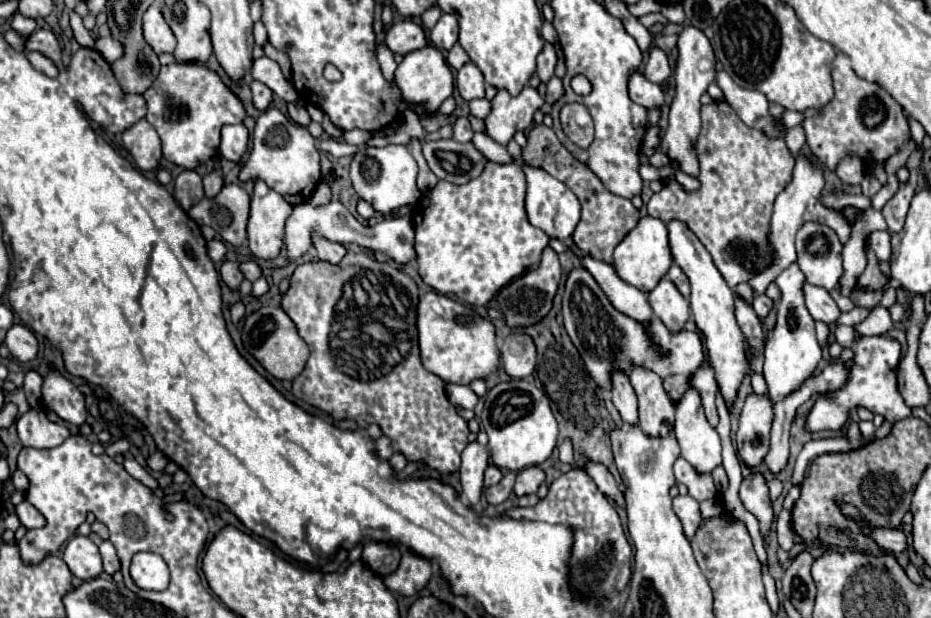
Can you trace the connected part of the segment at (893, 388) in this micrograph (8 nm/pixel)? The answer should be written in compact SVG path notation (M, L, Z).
M837 325L835 339L843 347L849 347L855 351L851 377L849 377L847 387L843 387L835 393L825 393L825 397L815 401L815 405L807 417L807 429L809 431L823 431L823 429L837 431L849 419L849 409L855 409L857 405L863 405L871 413L879 413L879 415L887 417L889 423L909 417L911 409L905 405L901 393L897 391L897 375L895 375L895 369L901 359L901 343L893 337L883 337L883 335L881 337L861 337L859 341L855 341L853 327L849 327L849 325Z

